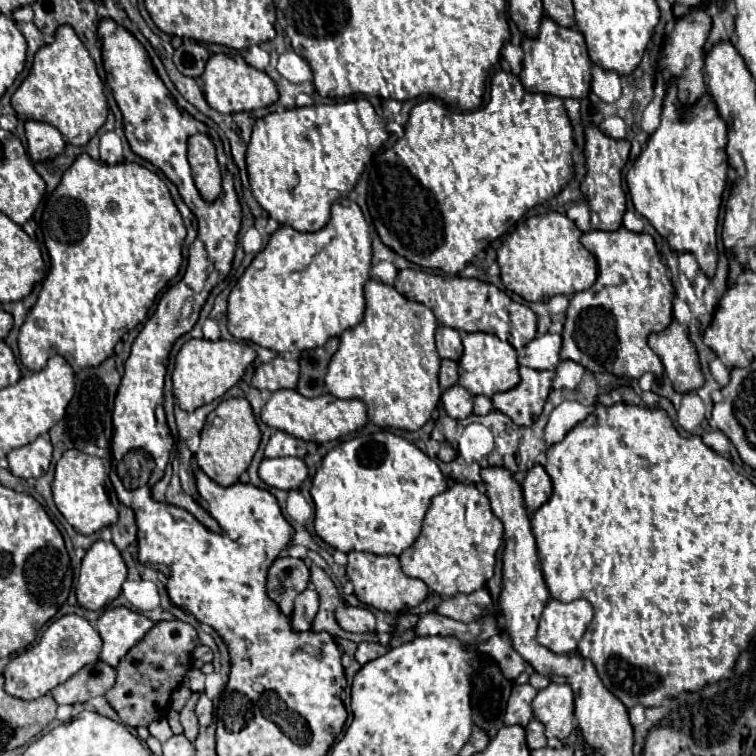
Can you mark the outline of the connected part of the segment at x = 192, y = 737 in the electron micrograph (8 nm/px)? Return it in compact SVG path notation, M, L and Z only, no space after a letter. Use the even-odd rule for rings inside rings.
M192 693L192 697L186 701L184 709L180 711L180 723L184 727L184 735L188 741L196 741L196 737L198 737L198 719L194 715L196 697L198 697L198 693Z

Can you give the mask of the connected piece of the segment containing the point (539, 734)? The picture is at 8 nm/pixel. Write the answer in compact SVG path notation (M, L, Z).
M532 719L526 727L526 741L530 749L540 749L546 745L546 735L544 735L544 725L538 719Z

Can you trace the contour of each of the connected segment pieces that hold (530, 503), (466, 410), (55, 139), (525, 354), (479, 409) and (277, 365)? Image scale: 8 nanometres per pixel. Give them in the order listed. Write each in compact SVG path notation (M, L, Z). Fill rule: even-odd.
M534 465L528 471L526 481L522 485L526 507L536 511L538 507L542 507L552 497L552 491L554 491L554 487L552 487L550 475L546 473L546 469L542 465Z
M454 385L444 391L442 405L452 419L466 419L472 413L472 395L464 387Z
M28 121L26 123L26 137L28 137L28 153L32 161L50 161L64 153L66 141L58 129L48 123Z
M546 333L534 337L520 353L518 363L532 369L556 369L560 363L560 349L562 349L562 335Z
M474 397L474 413L476 415L488 415L492 411L492 401L488 397Z
M276 357L274 361L256 369L252 387L264 391L280 391L280 389L296 389L298 383L298 361L288 361L284 357Z

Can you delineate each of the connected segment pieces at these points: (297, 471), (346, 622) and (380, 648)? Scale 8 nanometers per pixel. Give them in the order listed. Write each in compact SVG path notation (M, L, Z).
M280 457L264 459L258 473L266 485L284 491L294 491L300 489L300 485L308 477L308 467L298 457Z
M340 605L340 609L336 609L336 621L350 633L372 633L376 629L376 617L366 607Z
M364 641L364 643L360 643L360 645L358 645L358 651L356 651L356 661L358 661L360 665L364 665L364 663L368 663L368 661L374 661L374 659L382 657L384 653L386 653L386 647L384 647L384 645Z

